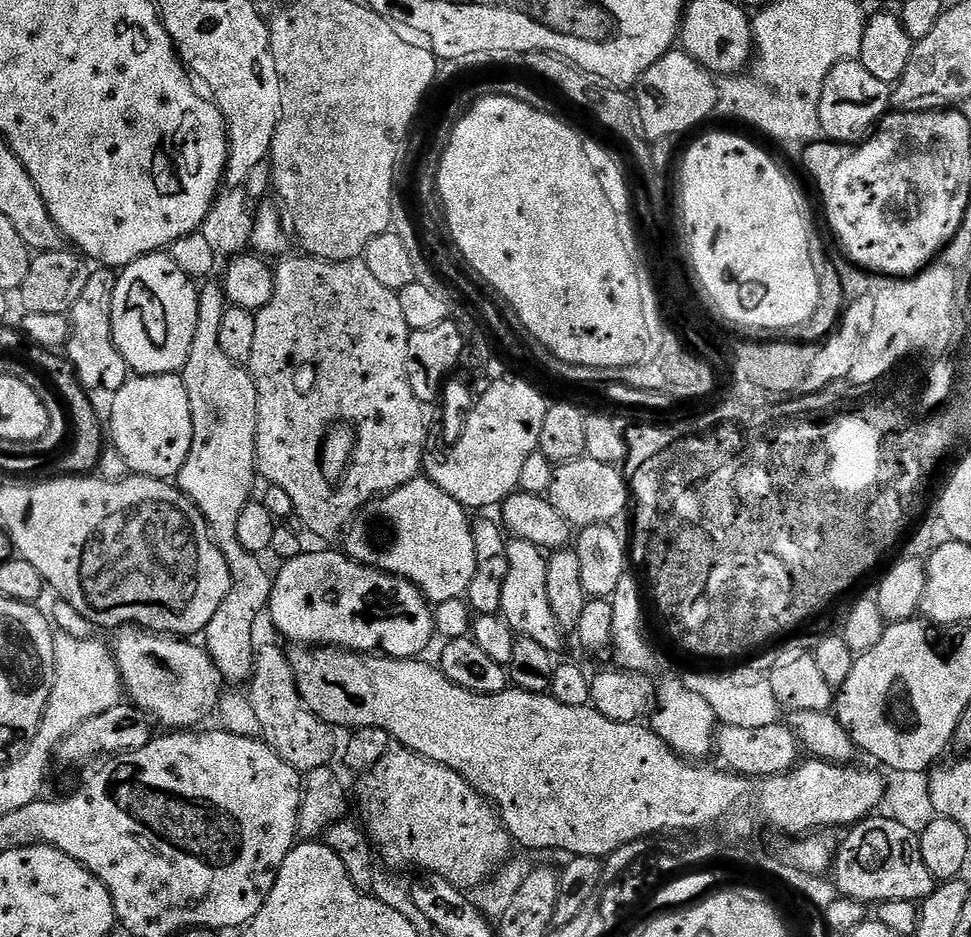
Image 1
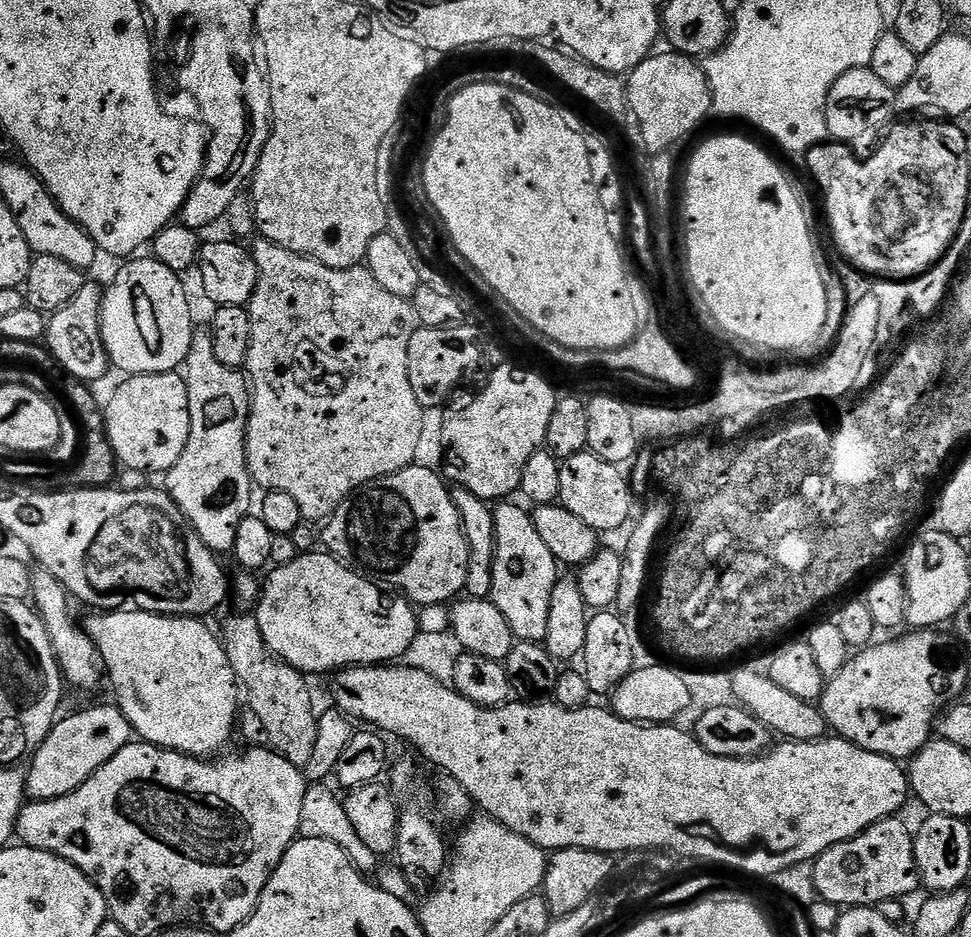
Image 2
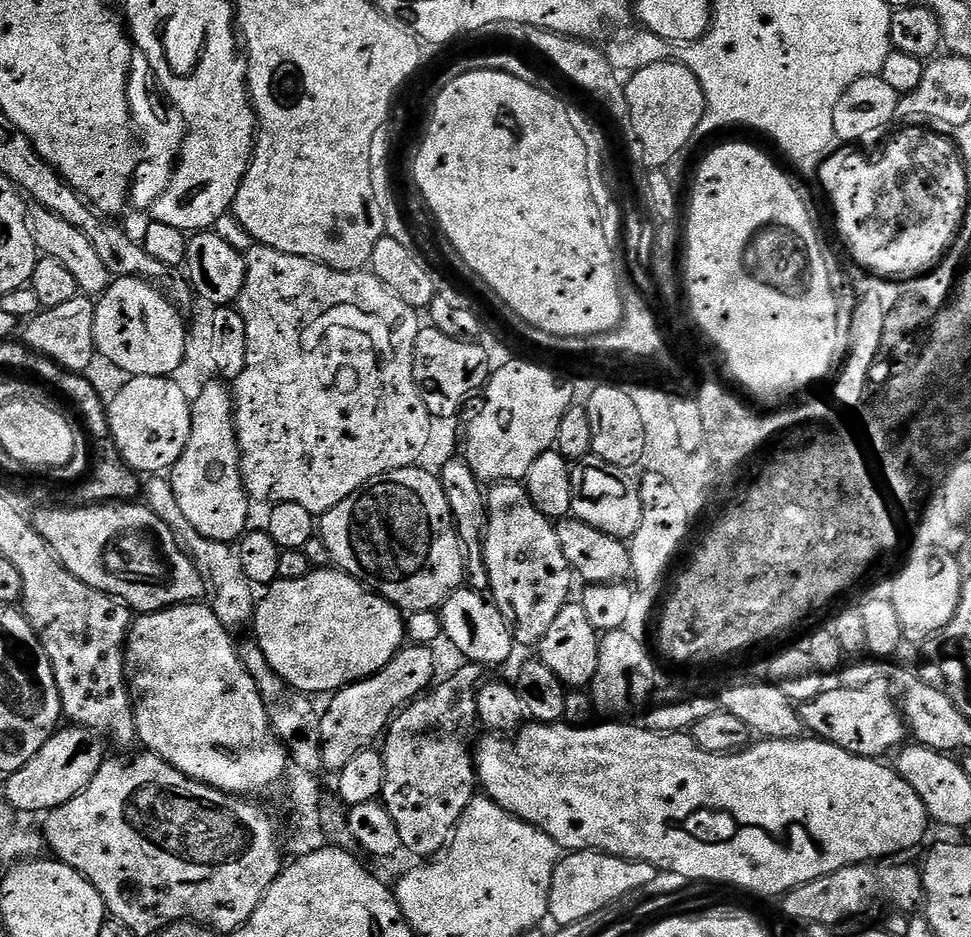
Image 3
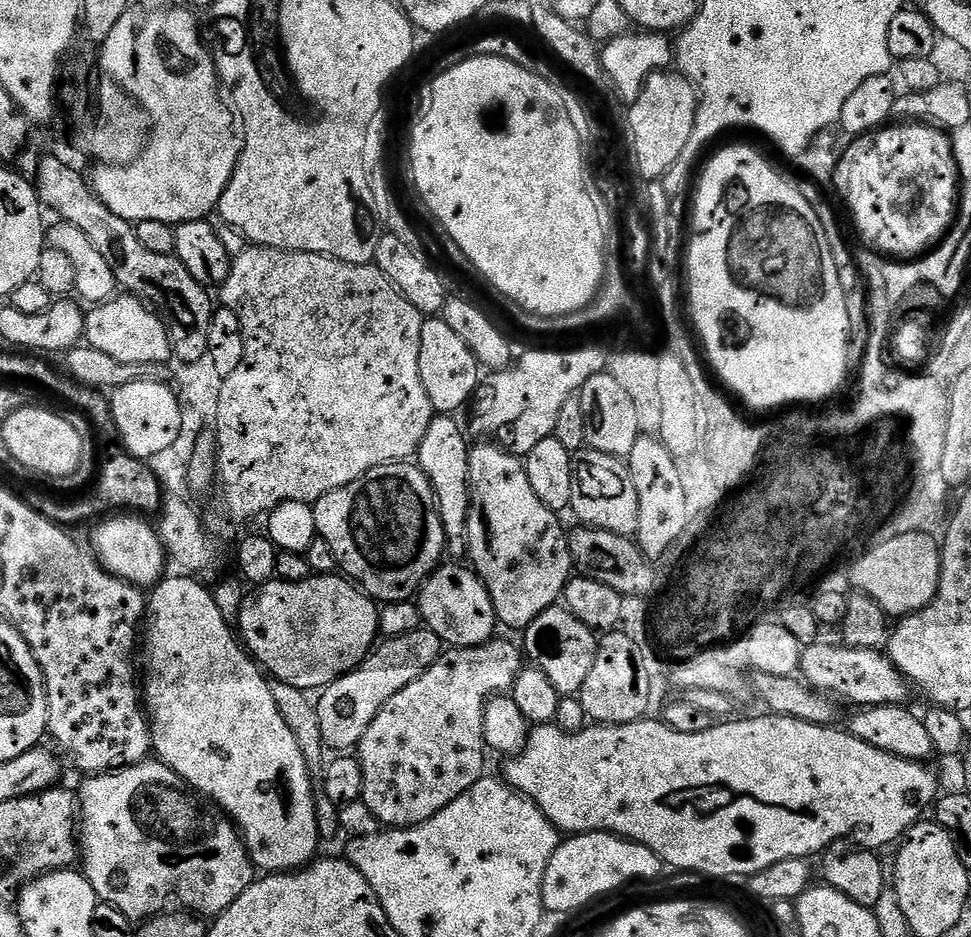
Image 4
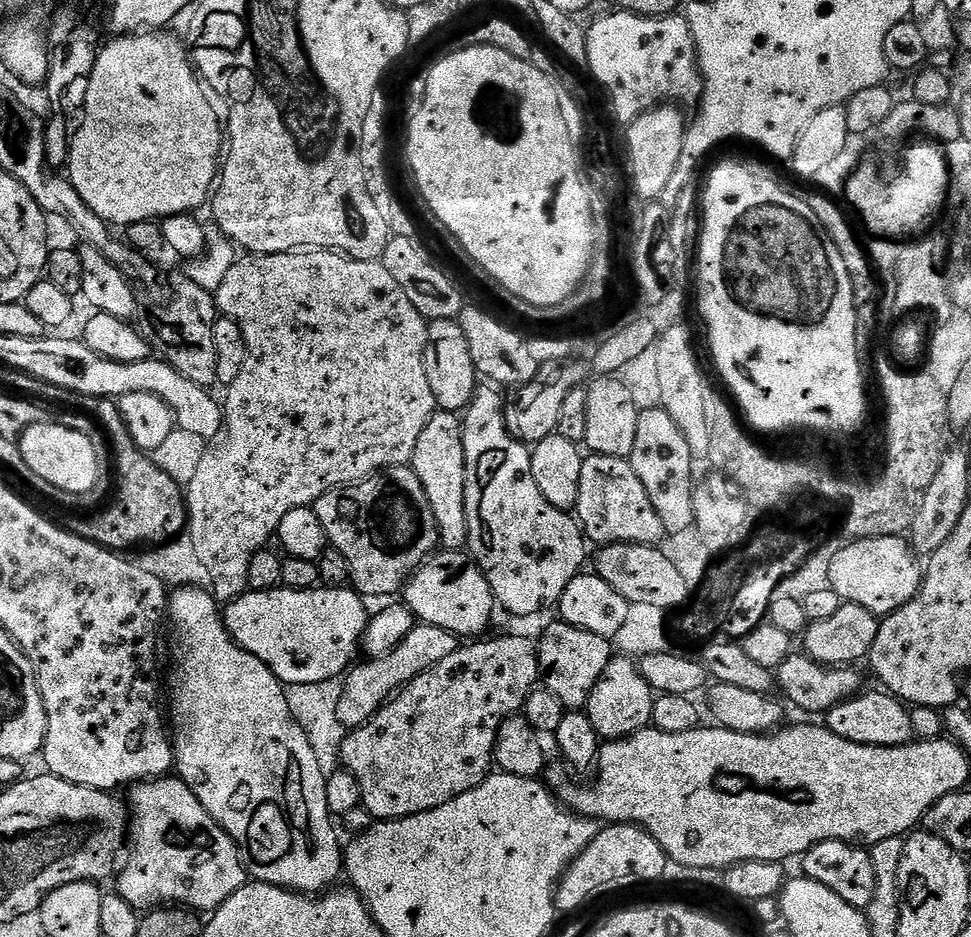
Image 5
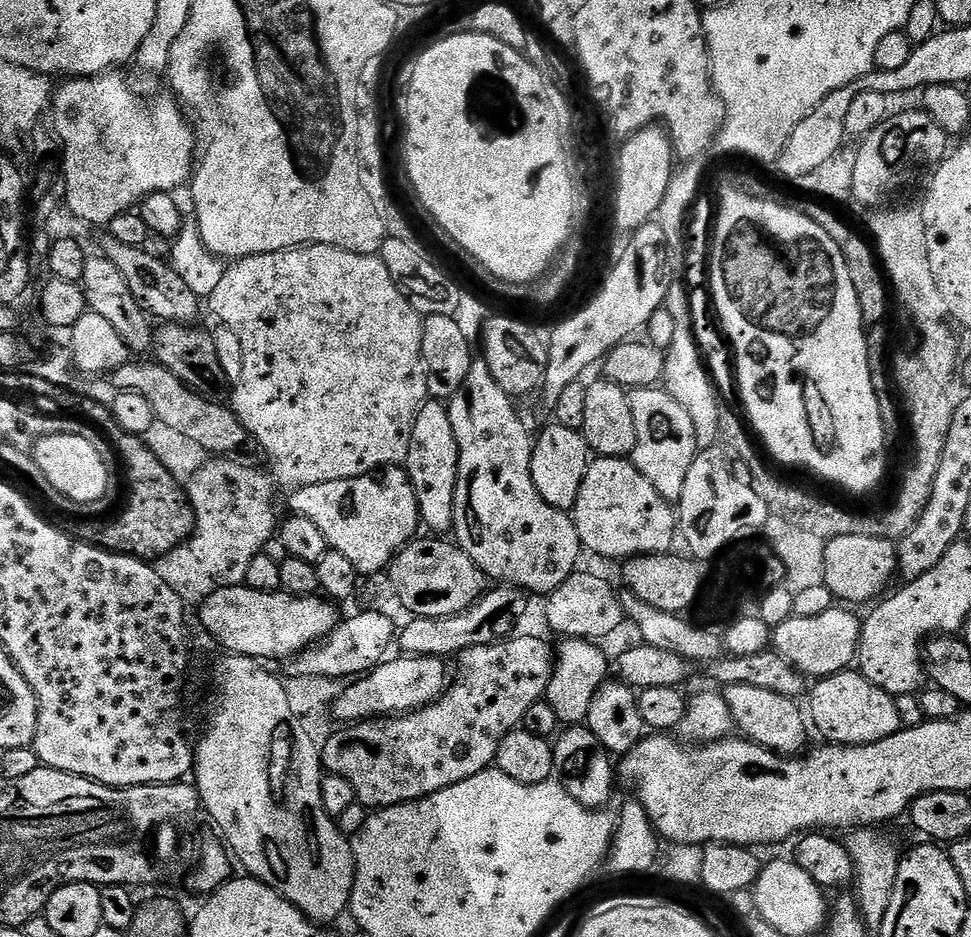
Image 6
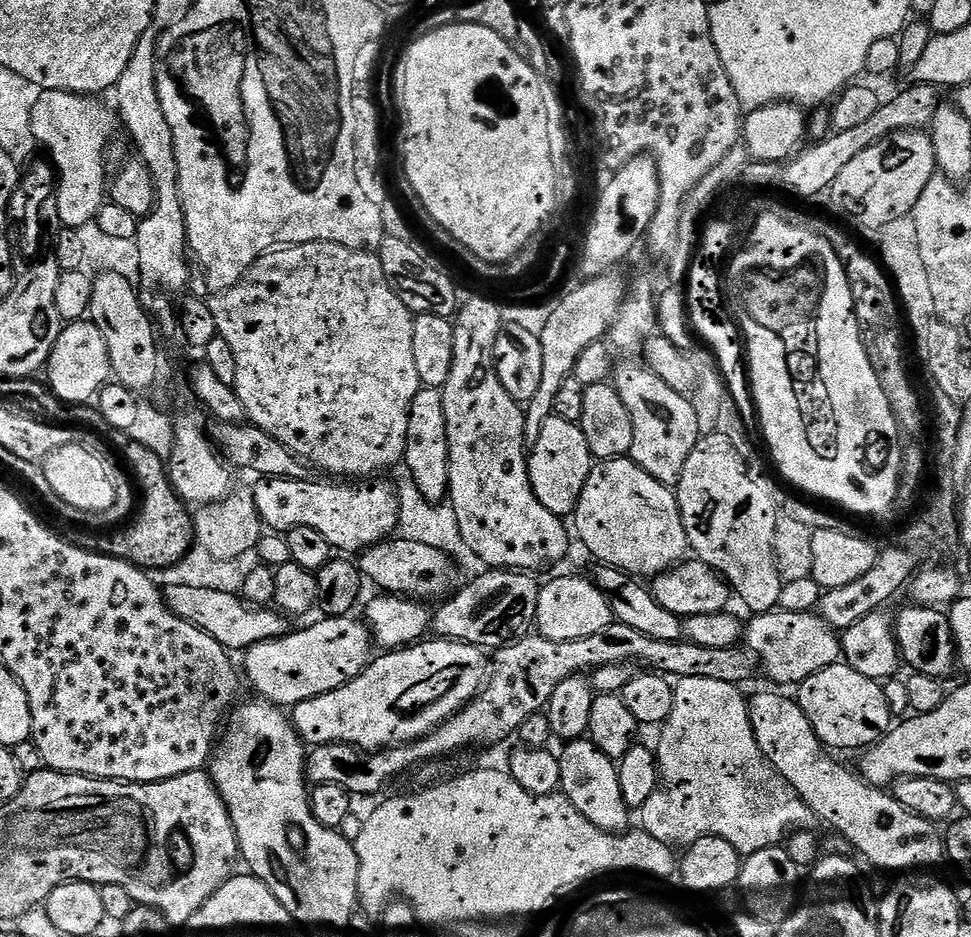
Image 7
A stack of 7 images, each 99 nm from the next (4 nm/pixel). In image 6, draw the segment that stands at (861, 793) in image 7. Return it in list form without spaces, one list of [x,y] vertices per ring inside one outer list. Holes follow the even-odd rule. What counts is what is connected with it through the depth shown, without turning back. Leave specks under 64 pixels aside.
[[[726,686],[722,692],[728,712],[732,716],[733,725],[745,739],[750,739],[771,752],[796,754],[810,733],[805,713],[791,696],[774,694],[774,690],[761,690],[756,686]],[[804,715],[804,716],[803,716]],[[805,724],[805,725],[804,725]]]

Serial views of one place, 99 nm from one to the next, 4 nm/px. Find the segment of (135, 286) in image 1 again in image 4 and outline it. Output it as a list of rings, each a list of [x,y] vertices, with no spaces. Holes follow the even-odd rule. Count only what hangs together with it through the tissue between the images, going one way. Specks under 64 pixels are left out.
[[[120,294],[105,304],[95,305],[87,313],[84,331],[91,347],[102,350],[102,354],[110,354],[110,358],[123,364],[167,365],[173,359],[172,343],[164,321],[143,300],[131,294]]]

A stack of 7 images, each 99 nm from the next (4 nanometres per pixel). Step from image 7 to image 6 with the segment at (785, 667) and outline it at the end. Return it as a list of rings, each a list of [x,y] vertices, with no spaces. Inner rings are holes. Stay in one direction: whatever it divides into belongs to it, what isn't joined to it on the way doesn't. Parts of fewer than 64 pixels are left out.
[[[834,606],[825,613],[813,617],[793,614],[786,622],[775,625],[770,632],[771,647],[790,666],[794,666],[806,678],[833,676],[853,667],[860,650],[861,617],[844,606]]]

